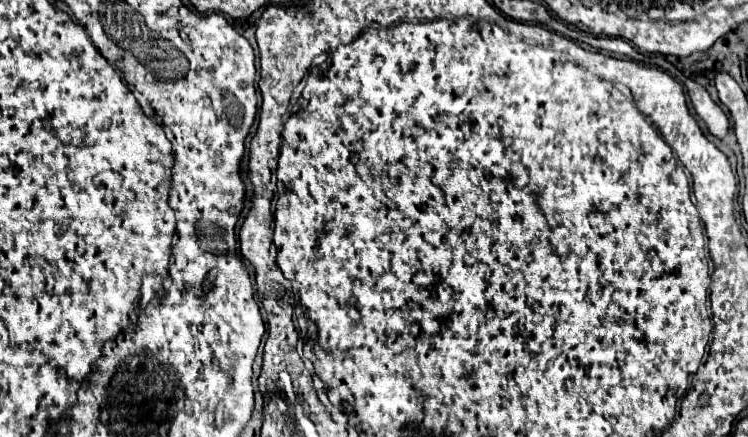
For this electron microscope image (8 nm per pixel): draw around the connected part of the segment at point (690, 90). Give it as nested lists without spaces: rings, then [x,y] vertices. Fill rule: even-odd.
[[[687,80],[687,96],[689,96],[697,116],[705,122],[707,130],[717,138],[723,138],[729,130],[729,120],[727,120],[725,112],[711,100],[709,92],[703,86],[699,86],[697,82]]]

